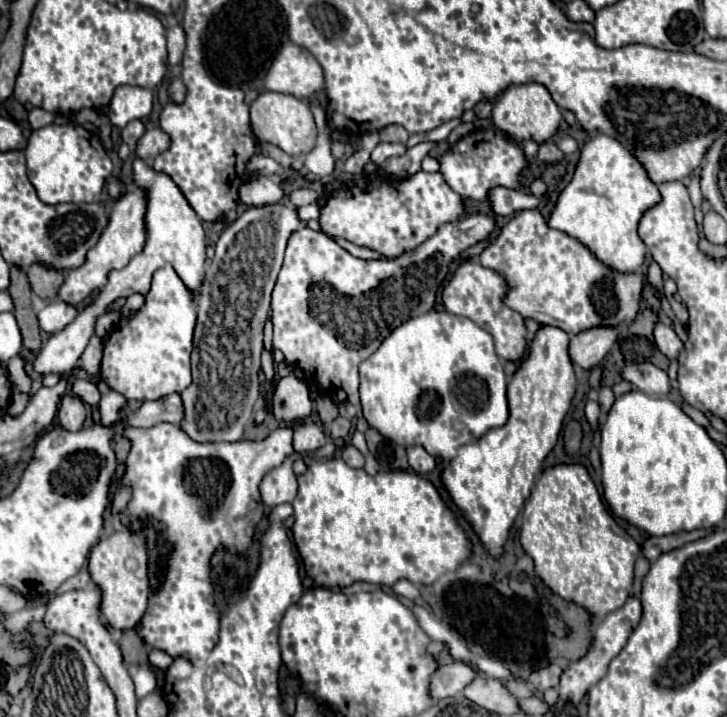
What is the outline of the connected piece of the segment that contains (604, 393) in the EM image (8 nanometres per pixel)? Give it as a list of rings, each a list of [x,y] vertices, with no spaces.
[[[602,387],[602,389],[600,389],[600,399],[598,399],[598,403],[600,403],[602,413],[606,413],[606,411],[612,407],[612,403],[614,403],[614,393],[612,393],[610,387]]]

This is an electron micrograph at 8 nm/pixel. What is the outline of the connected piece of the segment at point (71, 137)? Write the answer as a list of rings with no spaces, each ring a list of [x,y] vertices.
[[[46,125],[32,131],[26,145],[28,179],[42,203],[94,203],[106,177],[112,173],[112,161],[100,139],[82,125]]]

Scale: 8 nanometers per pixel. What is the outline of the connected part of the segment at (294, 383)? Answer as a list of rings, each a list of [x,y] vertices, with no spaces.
[[[292,373],[278,379],[272,397],[272,413],[278,421],[294,421],[308,417],[314,411],[308,387]]]

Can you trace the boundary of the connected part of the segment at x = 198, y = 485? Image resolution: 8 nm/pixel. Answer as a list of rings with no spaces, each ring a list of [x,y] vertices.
[[[160,423],[158,427],[150,427],[150,429],[126,429],[126,437],[130,439],[132,443],[132,449],[130,449],[130,455],[126,459],[126,475],[124,475],[124,485],[130,485],[132,487],[132,499],[128,503],[128,514],[133,520],[142,518],[142,522],[153,521],[157,524],[162,535],[168,537],[176,549],[172,551],[172,557],[168,561],[168,573],[166,573],[166,581],[164,585],[160,587],[160,591],[156,591],[150,601],[148,601],[148,611],[146,615],[142,617],[140,625],[138,625],[138,633],[140,637],[150,645],[150,647],[158,647],[162,651],[166,651],[168,655],[172,657],[178,657],[178,655],[190,655],[194,663],[198,663],[198,667],[202,667],[202,663],[206,663],[210,651],[214,649],[214,643],[218,641],[218,611],[214,609],[214,597],[212,597],[212,583],[210,583],[210,555],[216,551],[218,545],[226,545],[226,547],[234,547],[236,551],[244,551],[246,547],[250,547],[252,543],[252,533],[254,533],[254,525],[260,521],[262,517],[262,505],[260,505],[260,493],[258,493],[258,485],[262,481],[262,477],[276,465],[280,465],[288,455],[294,453],[294,431],[292,427],[278,427],[276,431],[272,431],[266,439],[262,441],[236,441],[236,443],[194,443],[184,431],[178,431],[178,427],[170,425],[170,423]]]

